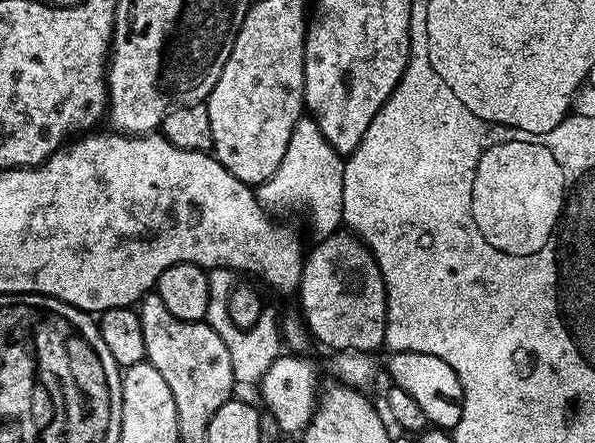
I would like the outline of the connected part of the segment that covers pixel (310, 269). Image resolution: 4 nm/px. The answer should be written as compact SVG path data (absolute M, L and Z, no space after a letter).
M337 232L321 237L313 250L307 251L300 277L298 299L304 309L302 321L311 337L316 338L332 352L362 350L376 352L384 346L384 323L388 321L388 294L384 290L384 277L376 257L351 232Z

